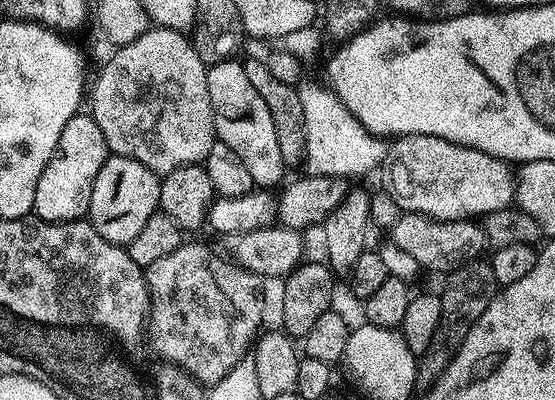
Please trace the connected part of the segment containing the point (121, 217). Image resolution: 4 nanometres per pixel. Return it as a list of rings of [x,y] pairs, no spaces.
[[[110,156],[106,158],[103,168],[99,168],[99,176],[95,176],[95,184],[91,188],[91,204],[87,220],[103,236],[103,240],[114,242],[116,246],[128,247],[131,240],[135,240],[135,235],[151,220],[153,214],[159,210],[159,192],[161,184],[158,175],[152,174],[143,164],[139,164],[133,158],[118,158]]]

